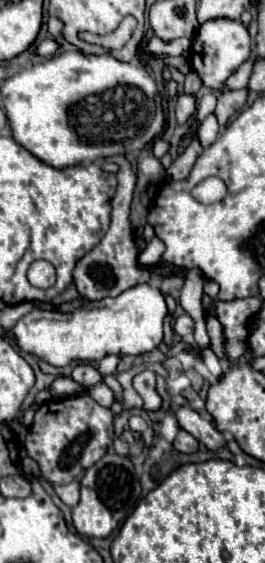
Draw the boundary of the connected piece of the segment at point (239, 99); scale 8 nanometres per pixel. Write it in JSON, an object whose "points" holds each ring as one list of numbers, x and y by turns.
{"points":[[247,87,239,89,239,91,225,91,225,93,221,93,219,99,217,99,217,109,215,109,217,121,219,123,227,123,231,119,231,115,245,105,247,95,249,95]]}

